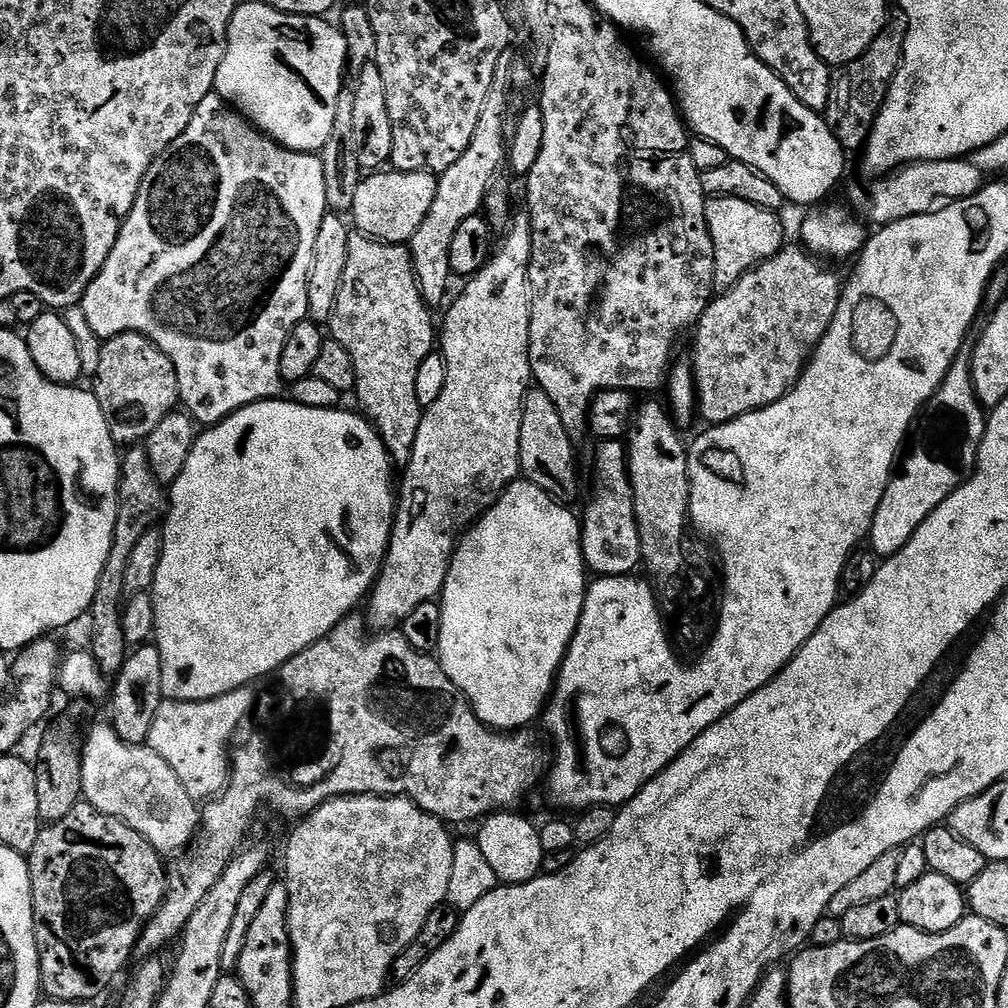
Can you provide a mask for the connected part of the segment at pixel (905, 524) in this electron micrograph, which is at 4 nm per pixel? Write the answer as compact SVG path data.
M961 354L956 357L956 361L950 366L950 370L946 374L946 378L942 382L942 386L933 394L931 401L924 405L922 409L922 415L918 420L918 429L920 428L920 436L913 435L910 440L910 447L907 449L906 455L902 460L902 468L904 464L904 472L897 471L893 475L892 481L886 486L886 494L882 494L882 502L878 502L878 510L874 514L874 522L872 523L872 530L870 533L870 548L875 552L877 557L887 558L890 556L896 556L898 550L902 550L906 546L906 542L910 542L912 535L918 530L918 526L922 526L922 522L926 522L926 518L930 518L930 514L934 510L938 510L938 506L942 506L942 502L946 502L946 498L950 498L950 494L954 494L954 490L960 487L969 476L972 475L977 463L978 463L978 450L980 449L980 443L984 437L984 430L986 427L986 409L980 400L976 396L974 390L974 382L972 381L972 362L967 355Z

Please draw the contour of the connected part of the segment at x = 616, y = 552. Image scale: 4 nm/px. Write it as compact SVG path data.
M623 439L601 440L596 448L596 496L588 500L582 512L580 545L589 573L602 576L631 576L641 567L640 535L628 477L628 453Z

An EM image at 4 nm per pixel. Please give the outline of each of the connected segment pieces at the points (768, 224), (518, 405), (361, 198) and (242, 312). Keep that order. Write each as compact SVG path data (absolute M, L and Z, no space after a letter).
M713 196L705 203L706 226L710 230L710 238L714 246L714 285L717 289L732 288L751 268L757 268L762 262L777 256L785 247L784 224L776 212L766 210L762 206L754 206L754 202L746 202L742 198L729 196Z
M521 214L521 216L513 215L510 223L503 233L504 241L499 241L498 247L493 251L492 259L489 260L487 266L480 272L476 273L475 276L471 277L467 281L468 284L460 292L460 297L456 301L453 299L451 303L447 305L448 313L444 316L444 328L442 324L442 335L439 337L438 344L442 349L442 355L446 362L446 387L443 388L441 396L438 397L438 402L434 402L434 406L430 406L420 417L420 425L418 426L418 438L414 438L414 450L410 454L410 462L403 469L404 481L399 481L398 484L398 503L396 506L396 519L392 521L392 537L388 543L388 553L384 555L384 564L380 568L380 575L376 577L376 582L372 586L370 595L366 600L366 608L368 604L368 612L366 611L366 624L369 629L375 630L376 632L387 632L395 629L405 618L406 614L412 613L418 606L422 606L422 602L430 602L436 600L437 597L443 593L444 583L446 582L446 574L450 570L450 562L452 561L452 555L456 552L456 546L460 543L460 537L464 535L465 531L472 527L477 520L483 516L486 510L490 510L490 506L494 506L494 502L498 502L498 498L502 498L502 494L507 488L515 482L516 479L521 475L520 470L520 431L522 430L522 406L524 405L524 399L526 394L530 390L530 385L533 383L532 378L532 367L530 366L530 358L528 357L528 339L530 338L530 318L532 317L532 297L530 295L530 285L528 283L528 271L530 270L530 254L532 253L532 218L527 214Z
M376 170L361 179L354 197L350 213L355 231L384 244L407 245L412 235L422 226L434 194L438 194L437 177L430 172L397 172L395 170Z
M213 94L202 98L202 102L198 102L194 118L190 118L190 126L186 126L180 137L152 163L150 170L146 170L146 178L142 178L142 186L138 190L138 198L130 214L124 219L122 230L114 242L114 250L110 250L110 258L106 258L102 270L96 275L94 282L90 282L84 295L82 307L86 322L90 322L90 330L94 330L101 341L123 332L141 332L147 340L158 345L162 354L166 354L166 358L174 362L180 387L179 403L197 425L218 424L231 412L248 404L254 404L258 400L275 400L281 395L280 388L282 389L282 346L286 346L290 330L294 330L294 326L298 326L298 322L308 316L306 282L312 265L314 238L318 238L318 226L322 226L322 218L326 215L329 215L326 178L322 178L319 155L291 152L289 148L277 144L259 128L248 123L221 96Z

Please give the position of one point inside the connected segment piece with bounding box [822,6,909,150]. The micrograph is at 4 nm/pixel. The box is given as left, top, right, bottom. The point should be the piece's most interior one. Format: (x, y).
(859, 89)

